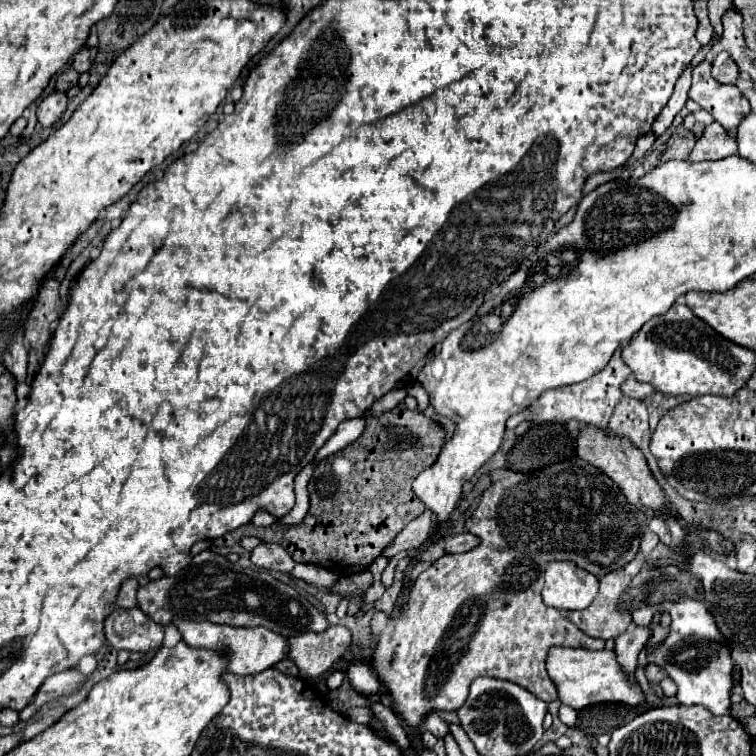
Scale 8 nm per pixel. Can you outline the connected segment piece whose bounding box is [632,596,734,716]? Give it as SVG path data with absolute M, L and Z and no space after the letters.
M678 598L678 600L668 600L658 606L646 604L640 606L632 612L634 624L640 626L650 626L654 612L668 612L672 616L672 626L670 634L666 638L666 644L662 644L660 650L654 650L650 654L650 662L660 664L668 676L676 682L678 686L678 702L684 706L700 704L708 708L714 716L730 716L730 686L732 686L732 660L730 660L730 650L720 636L712 614L702 602L696 602L692 598Z

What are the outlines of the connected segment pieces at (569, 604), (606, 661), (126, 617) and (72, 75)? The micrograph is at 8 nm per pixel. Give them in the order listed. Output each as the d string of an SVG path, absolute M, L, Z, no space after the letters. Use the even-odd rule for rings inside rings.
M548 562L542 598L552 608L582 610L598 592L598 578L572 562Z
M552 648L546 660L546 668L558 688L560 702L572 706L574 710L582 710L586 706L602 702L622 702L626 706L638 706L646 700L642 686L638 682L630 682L628 676L624 676L612 650L594 652L582 648Z
M116 608L104 622L106 640L116 650L148 652L158 648L164 638L164 628L152 622L140 608Z
M72 66L66 68L66 70L58 76L58 80L56 80L56 90L66 92L70 86L76 86L76 84L78 84L78 78L80 78L80 74L78 74Z

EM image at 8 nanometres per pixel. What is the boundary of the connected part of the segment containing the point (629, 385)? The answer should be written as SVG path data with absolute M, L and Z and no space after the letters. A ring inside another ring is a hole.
M628 378L628 380L624 382L622 392L624 392L626 396L630 396L630 398L640 398L640 400L656 394L656 390L652 390L650 384L642 384L642 382L634 380L634 378Z

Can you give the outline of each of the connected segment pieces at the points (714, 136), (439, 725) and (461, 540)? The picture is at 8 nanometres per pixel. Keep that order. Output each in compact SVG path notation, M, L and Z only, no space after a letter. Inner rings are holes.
M712 122L704 128L704 134L696 140L696 146L690 154L692 162L720 160L736 154L736 140L724 130L722 124Z
M430 712L426 718L424 718L424 724L422 724L426 730L430 730L436 738L444 738L446 732L448 732L448 724L436 714L436 712Z
M464 532L464 534L452 534L444 538L444 550L450 554L462 554L462 552L470 552L472 548L476 548L480 544L480 538Z

